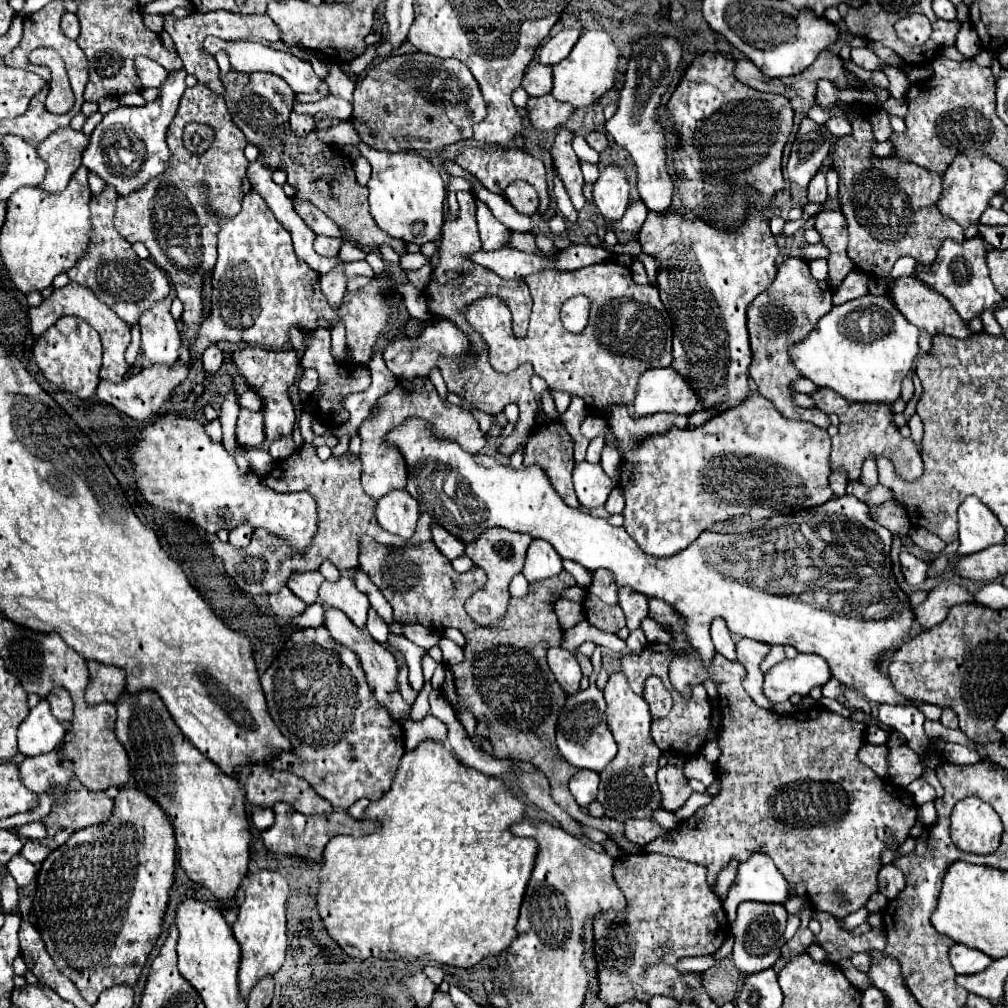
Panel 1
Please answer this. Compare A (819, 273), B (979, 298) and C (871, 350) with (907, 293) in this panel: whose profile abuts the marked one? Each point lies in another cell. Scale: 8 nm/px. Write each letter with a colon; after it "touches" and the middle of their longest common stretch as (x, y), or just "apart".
A: apart
B: touches (943, 296)
C: touches (907, 320)

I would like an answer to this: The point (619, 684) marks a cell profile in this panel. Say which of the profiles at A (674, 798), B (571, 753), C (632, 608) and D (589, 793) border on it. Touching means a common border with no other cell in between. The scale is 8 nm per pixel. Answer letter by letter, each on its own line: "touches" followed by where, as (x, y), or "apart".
A: touches (658, 787)
B: touches (610, 732)
C: apart
D: touches (599, 785)

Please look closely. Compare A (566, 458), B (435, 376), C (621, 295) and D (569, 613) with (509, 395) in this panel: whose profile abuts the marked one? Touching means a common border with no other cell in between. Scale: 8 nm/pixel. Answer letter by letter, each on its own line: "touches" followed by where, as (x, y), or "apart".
A: touches (529, 435)
B: touches (443, 378)
C: touches (490, 362)
D: apart

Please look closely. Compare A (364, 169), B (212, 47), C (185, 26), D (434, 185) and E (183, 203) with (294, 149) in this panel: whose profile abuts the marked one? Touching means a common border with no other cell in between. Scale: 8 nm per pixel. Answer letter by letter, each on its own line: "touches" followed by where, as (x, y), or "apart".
A: touches (355, 174)
B: touches (270, 73)
C: touches (222, 83)
D: touches (376, 222)
E: touches (233, 121)

